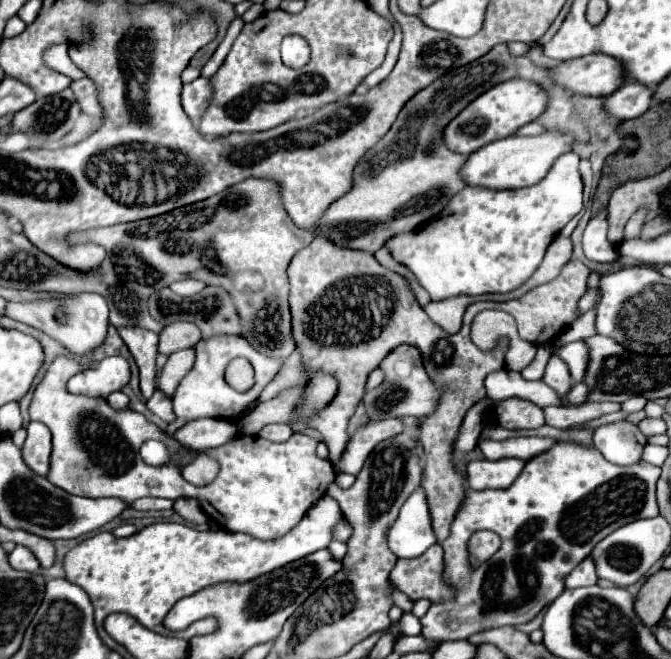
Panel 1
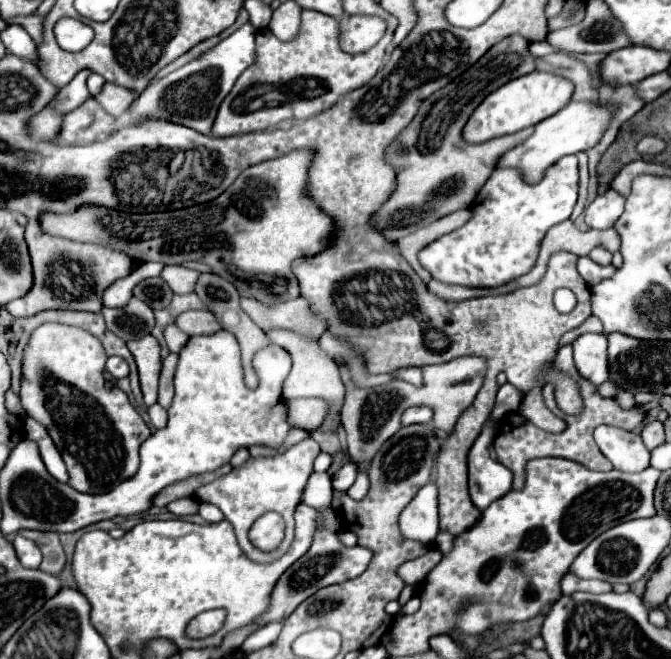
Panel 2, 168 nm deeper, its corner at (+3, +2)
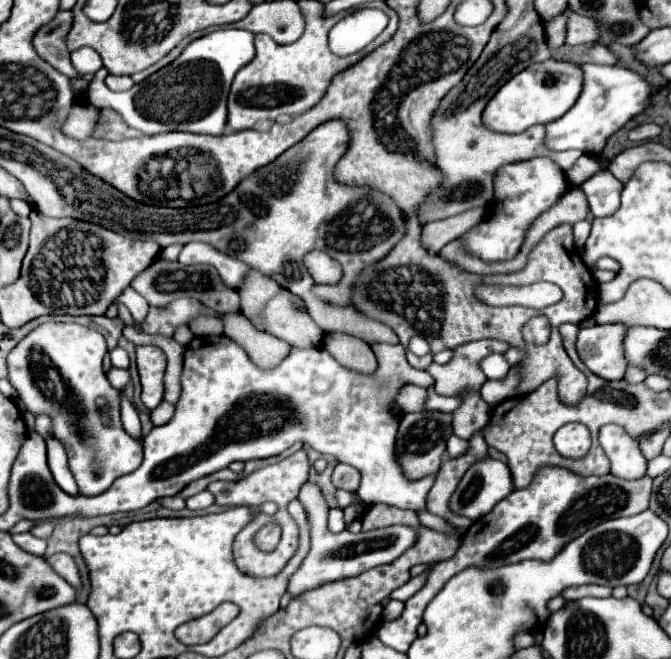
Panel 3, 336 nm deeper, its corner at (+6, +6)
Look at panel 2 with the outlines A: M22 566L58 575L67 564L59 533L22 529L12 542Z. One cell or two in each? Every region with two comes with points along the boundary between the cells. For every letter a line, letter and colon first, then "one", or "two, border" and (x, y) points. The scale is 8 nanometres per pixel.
A: two, border (17, 535), (19, 534), (30, 539), (40, 550), (42, 559), (38, 566), (39, 568)

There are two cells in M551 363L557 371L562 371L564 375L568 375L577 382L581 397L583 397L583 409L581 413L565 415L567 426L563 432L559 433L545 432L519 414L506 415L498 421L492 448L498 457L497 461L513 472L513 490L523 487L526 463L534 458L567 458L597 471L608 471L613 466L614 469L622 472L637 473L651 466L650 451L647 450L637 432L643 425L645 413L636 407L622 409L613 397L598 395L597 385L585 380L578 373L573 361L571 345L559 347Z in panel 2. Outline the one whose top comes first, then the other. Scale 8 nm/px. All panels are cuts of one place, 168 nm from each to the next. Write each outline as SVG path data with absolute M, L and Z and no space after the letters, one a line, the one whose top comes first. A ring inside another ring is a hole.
M571 345L562 346L557 349L556 357L551 362L557 371L562 371L577 382L581 397L583 397L583 409L581 413L565 415L566 428L563 432L550 433L541 430L532 424L529 420L519 414L506 415L496 424L496 435L493 440L492 448L495 451L497 461L504 464L514 475L513 490L519 490L524 484L524 475L526 463L534 458L560 457L574 460L581 463L586 468L597 471L608 471L612 468L611 462L605 459L594 441L593 432L597 426L610 425L617 428L637 431L643 425L645 413L639 411L636 407L631 409L622 409L619 404L613 400L613 397L602 397L597 393L597 385L585 380L578 373L573 361L573 348Z
M600 425L594 429L593 438L601 454L616 470L637 473L650 465L650 451L637 431Z

